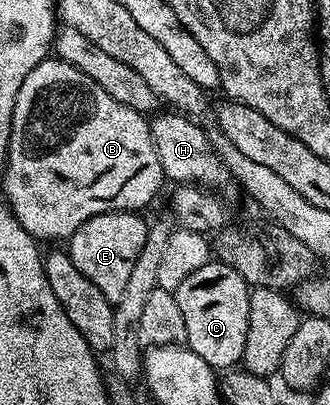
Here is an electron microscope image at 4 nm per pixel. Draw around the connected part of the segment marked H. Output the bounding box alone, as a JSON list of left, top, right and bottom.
[149,109,231,189]

